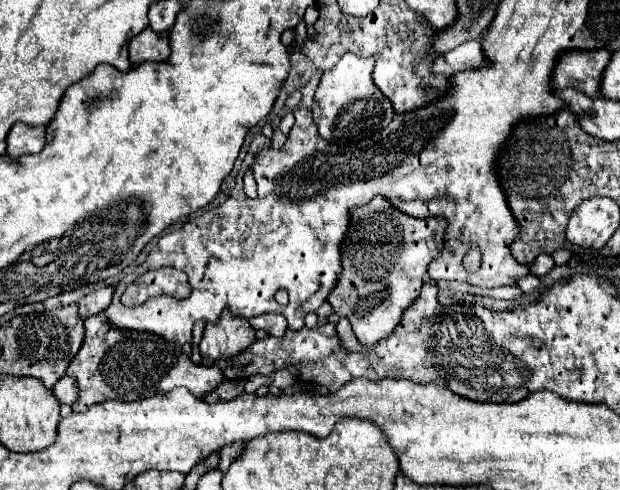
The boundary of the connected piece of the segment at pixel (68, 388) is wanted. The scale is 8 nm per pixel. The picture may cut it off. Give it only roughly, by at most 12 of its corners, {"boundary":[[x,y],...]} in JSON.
{"boundary":[[60,378],[52,386],[54,396],[62,404],[72,404],[78,398],[76,380]]}

